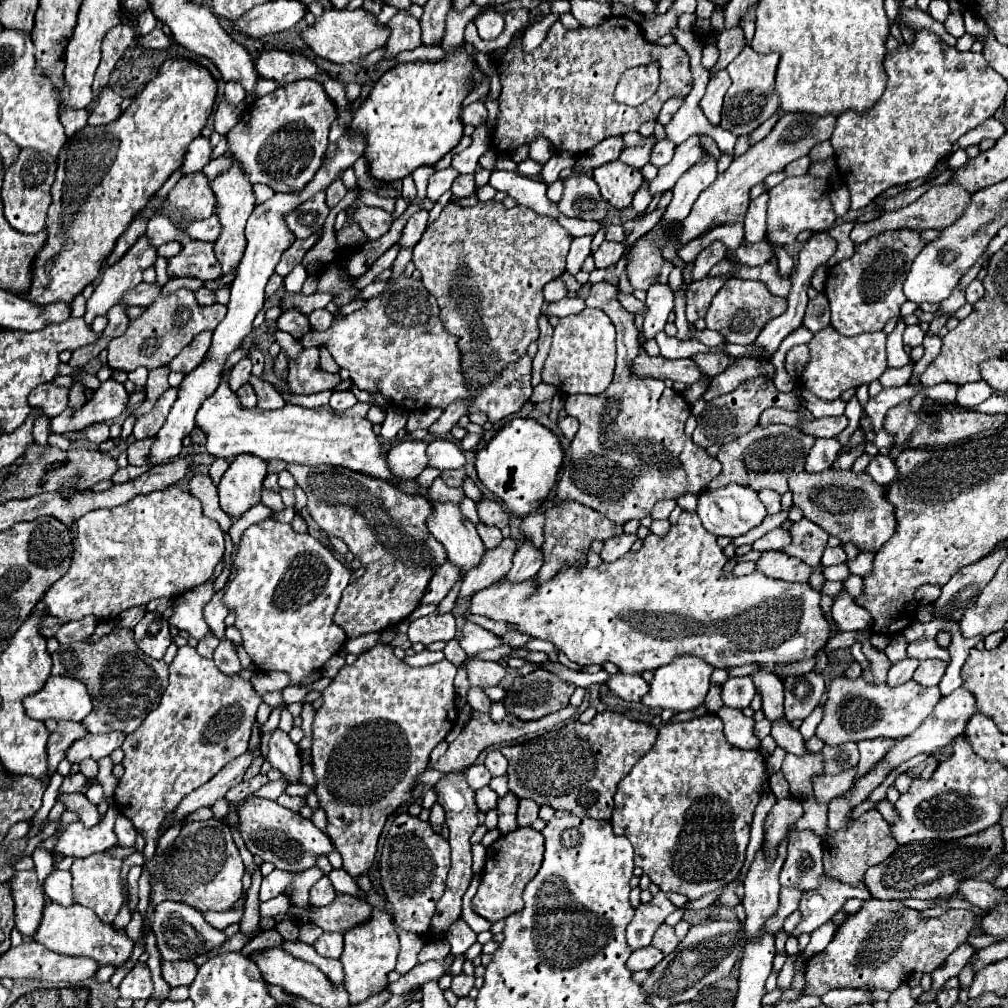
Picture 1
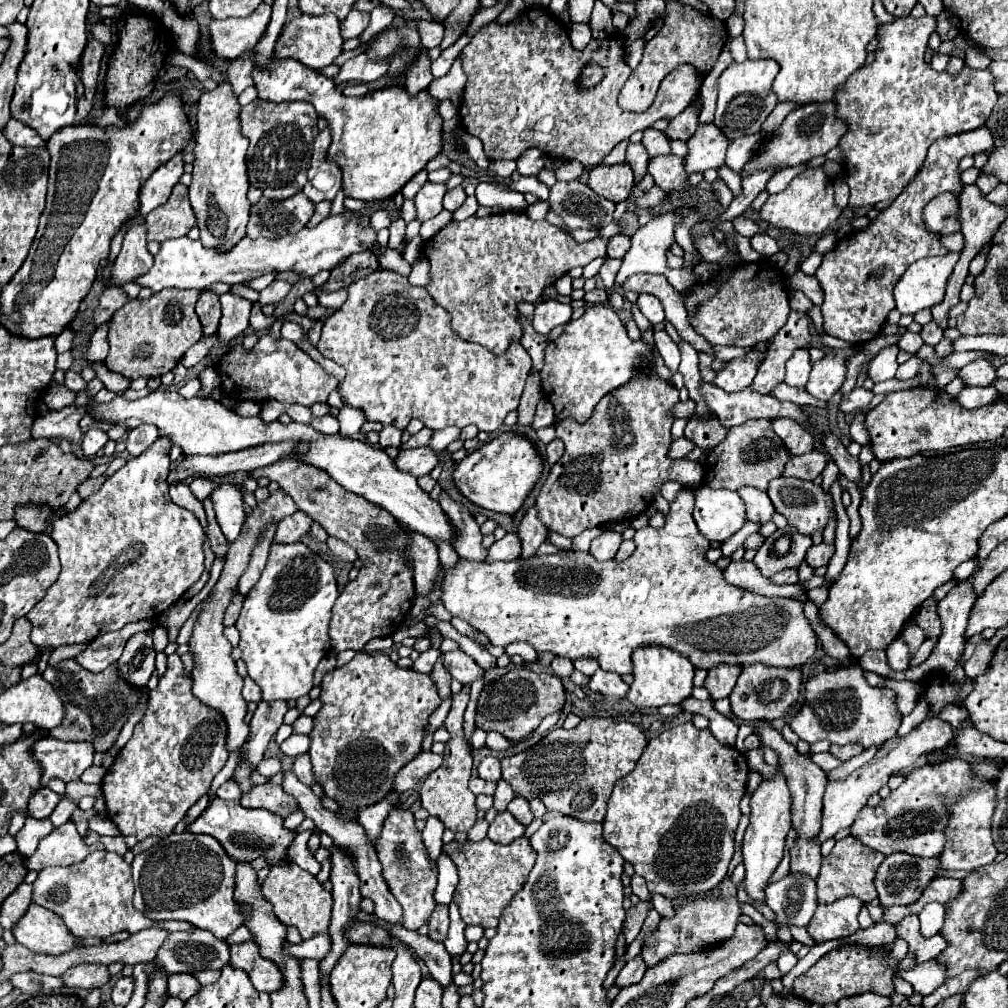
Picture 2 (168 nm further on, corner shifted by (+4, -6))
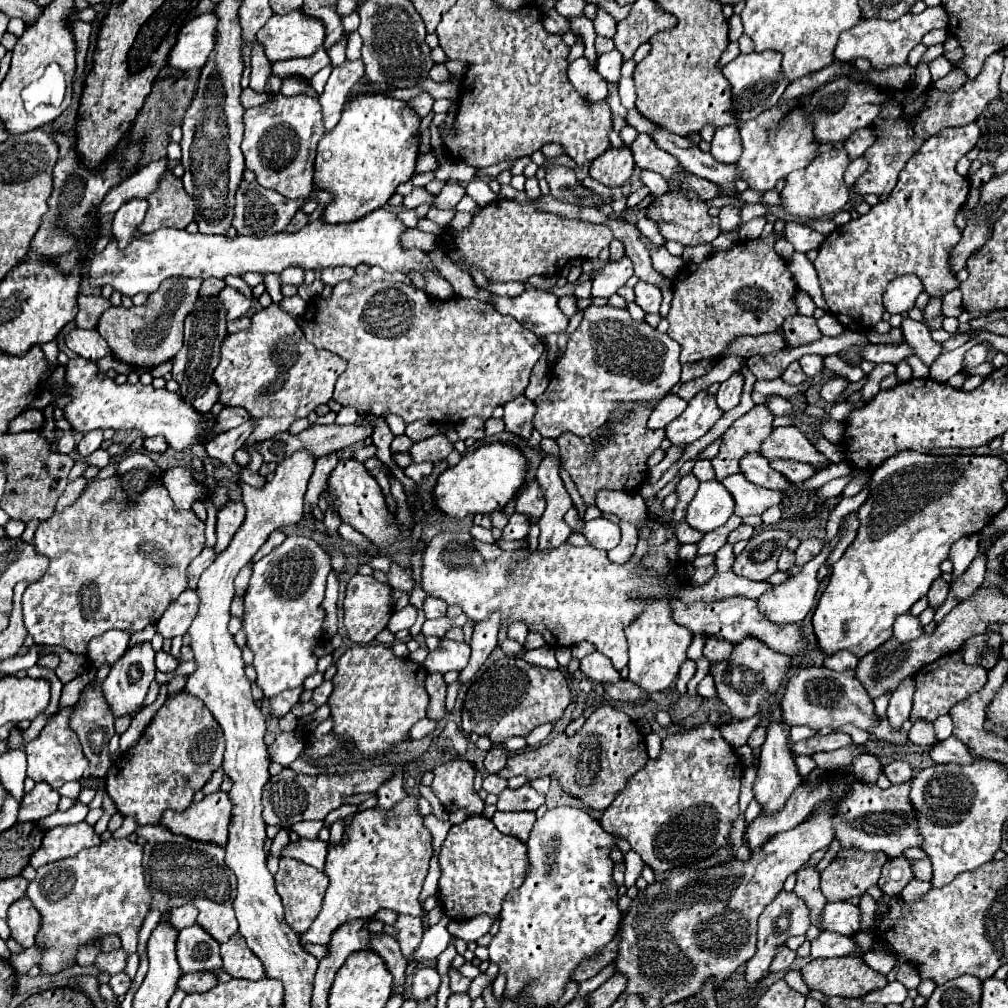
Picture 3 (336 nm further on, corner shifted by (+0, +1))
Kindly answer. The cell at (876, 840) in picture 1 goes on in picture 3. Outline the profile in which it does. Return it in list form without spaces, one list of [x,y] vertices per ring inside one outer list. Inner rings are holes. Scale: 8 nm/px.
[[[856,848],[838,852],[822,872],[822,894],[828,902],[866,894],[870,886],[878,884],[880,868],[886,860],[888,856],[882,852],[862,852]]]

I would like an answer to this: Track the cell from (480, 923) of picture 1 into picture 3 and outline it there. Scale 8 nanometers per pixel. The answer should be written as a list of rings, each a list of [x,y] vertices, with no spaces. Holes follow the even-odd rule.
[[[476,916],[476,918],[470,918],[470,920],[464,920],[464,922],[450,922],[450,934],[462,938],[464,942],[470,942],[470,940],[478,940],[480,936],[484,936],[488,930],[490,930],[490,924],[494,920],[488,918],[488,916]]]

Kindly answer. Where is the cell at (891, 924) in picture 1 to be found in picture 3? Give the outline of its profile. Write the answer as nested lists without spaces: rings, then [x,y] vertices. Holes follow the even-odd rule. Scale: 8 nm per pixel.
[[[844,956],[844,958],[814,958],[804,966],[804,982],[810,990],[818,990],[824,996],[844,996],[844,998],[862,998],[864,994],[884,988],[888,984],[886,976],[872,970],[862,956]]]

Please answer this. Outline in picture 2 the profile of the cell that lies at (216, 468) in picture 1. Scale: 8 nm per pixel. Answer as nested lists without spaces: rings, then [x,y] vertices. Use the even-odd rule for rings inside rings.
[[[196,477],[189,485],[192,493],[200,501],[208,497],[212,493],[214,487],[214,483],[205,477]]]

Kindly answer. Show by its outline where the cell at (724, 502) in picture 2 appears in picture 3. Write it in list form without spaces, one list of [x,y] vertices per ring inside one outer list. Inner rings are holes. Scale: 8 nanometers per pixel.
[[[708,480],[700,482],[700,488],[688,506],[686,522],[700,532],[712,532],[726,524],[732,514],[734,514],[732,494],[726,490],[722,482]]]

